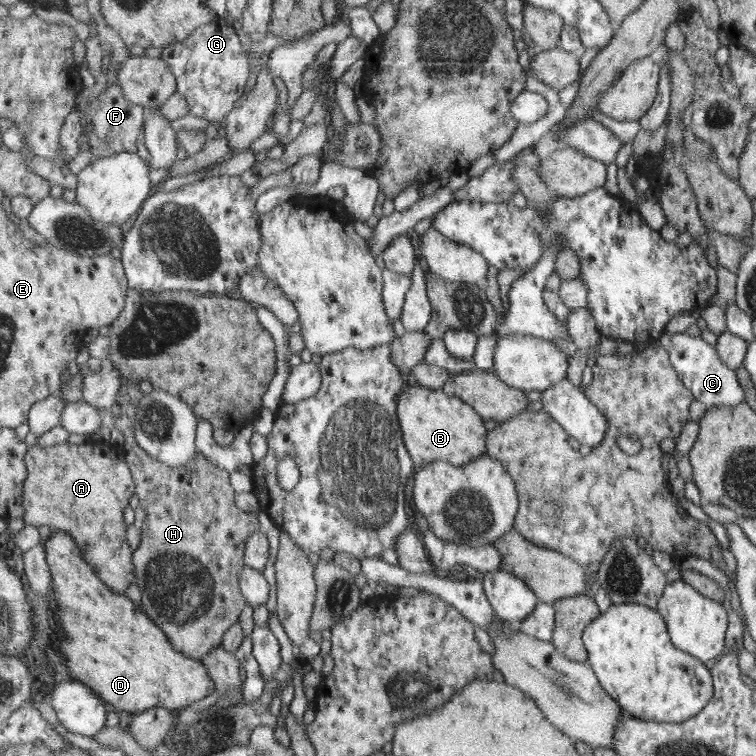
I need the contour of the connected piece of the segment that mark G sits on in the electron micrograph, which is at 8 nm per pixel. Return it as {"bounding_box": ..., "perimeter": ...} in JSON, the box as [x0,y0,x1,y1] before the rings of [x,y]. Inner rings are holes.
{"bounding_box":[161,17,251,126],"perimeter":[[[216,17],[215,20],[195,29],[188,39],[163,49],[161,58],[169,64],[173,75],[178,79],[178,91],[188,99],[191,114],[204,118],[213,125],[221,126],[227,114],[233,110],[235,102],[247,92],[246,86],[251,77],[250,60],[247,54],[233,24]]]}

